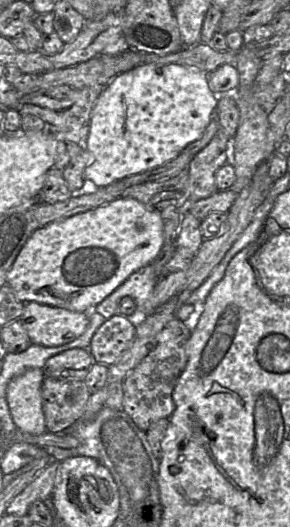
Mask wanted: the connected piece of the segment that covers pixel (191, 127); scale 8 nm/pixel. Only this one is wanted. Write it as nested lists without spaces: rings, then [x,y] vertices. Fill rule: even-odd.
[[[142,63],[118,74],[102,88],[91,112],[90,130],[83,143],[89,153],[89,164],[83,173],[88,187],[105,187],[175,159],[187,145],[202,136],[215,117],[217,103],[218,95],[210,88],[208,73],[197,68],[179,64]]]

